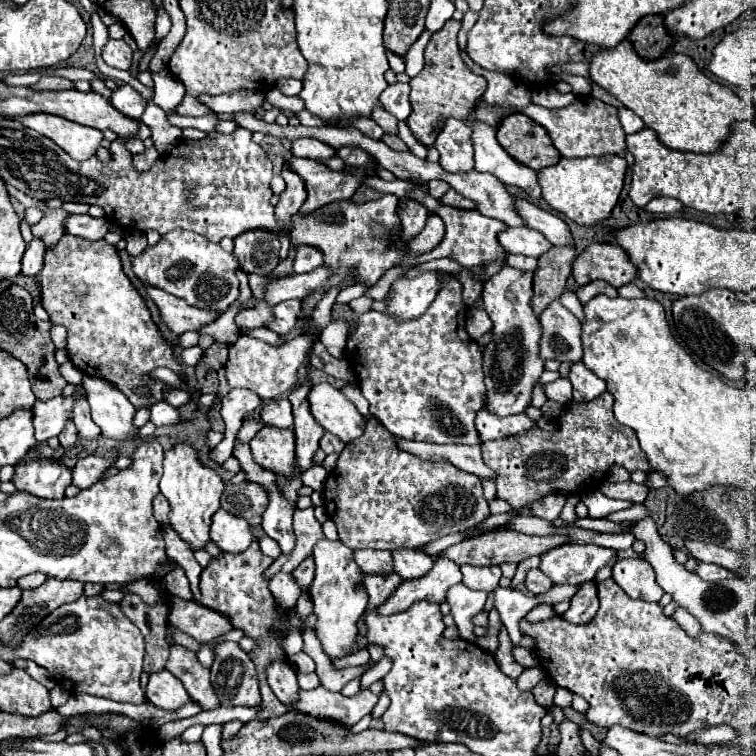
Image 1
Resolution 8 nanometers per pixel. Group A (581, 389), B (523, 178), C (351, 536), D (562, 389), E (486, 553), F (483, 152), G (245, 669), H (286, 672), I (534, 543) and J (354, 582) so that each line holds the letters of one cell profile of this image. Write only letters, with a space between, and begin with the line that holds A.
A
B F
C
D
E I
G
H
J

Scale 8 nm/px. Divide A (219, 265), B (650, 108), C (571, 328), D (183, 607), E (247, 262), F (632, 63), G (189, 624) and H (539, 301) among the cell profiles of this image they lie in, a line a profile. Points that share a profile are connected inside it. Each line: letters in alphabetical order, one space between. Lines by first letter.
A
B F
C
D G
E
H

